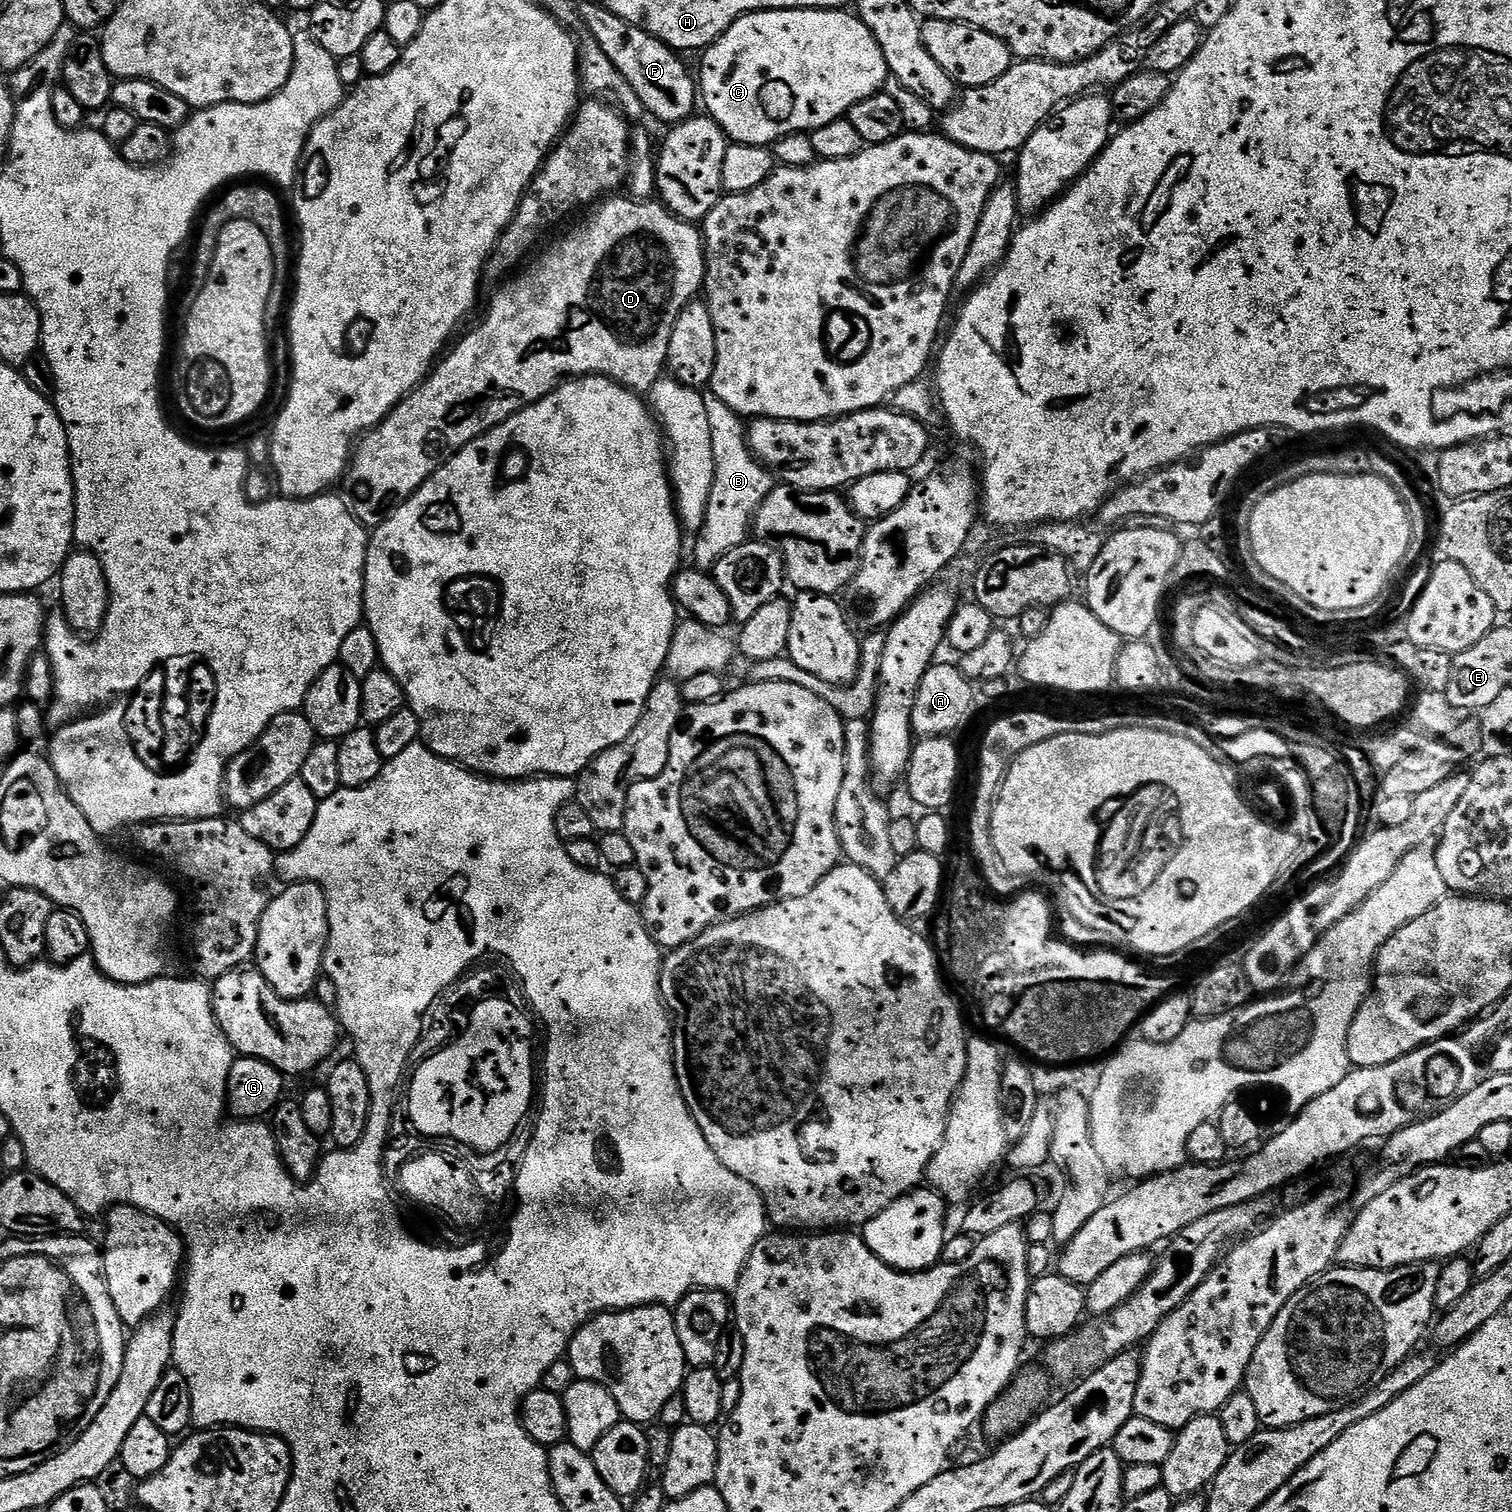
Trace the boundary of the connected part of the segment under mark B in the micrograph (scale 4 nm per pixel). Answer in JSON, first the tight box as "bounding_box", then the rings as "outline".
{"bounding_box":[694,390,774,570],"outline":[[[711,390],[704,392],[704,401],[706,402],[706,414],[710,421],[710,438],[714,445],[714,486],[708,499],[704,526],[694,536],[694,540],[696,540],[694,564],[701,570],[712,570],[715,569],[716,563],[720,559],[726,554],[730,554],[730,550],[748,543],[750,533],[754,528],[756,512],[762,506],[762,502],[766,502],[766,498],[771,494],[774,487],[774,477],[753,456],[752,450],[748,446],[745,421],[737,416],[734,410],[730,410],[730,406],[726,406],[726,402],[722,402],[722,398],[715,396]]]}

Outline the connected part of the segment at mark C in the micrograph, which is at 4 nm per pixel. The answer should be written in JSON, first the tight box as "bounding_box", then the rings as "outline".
{"bounding_box":[698,8,890,146],"outline":[[[777,8],[774,12],[745,12],[742,18],[738,18],[730,26],[730,30],[723,32],[719,38],[717,38],[717,40],[709,46],[709,48],[703,49],[701,56],[704,57],[700,60],[700,74],[698,72],[698,96],[702,101],[702,108],[704,106],[703,111],[718,122],[718,126],[728,136],[729,141],[738,144],[749,144],[750,146],[772,146],[775,145],[776,141],[786,138],[795,132],[807,132],[810,134],[822,126],[826,126],[830,122],[847,117],[849,110],[851,110],[851,108],[853,108],[853,106],[855,106],[858,102],[862,102],[866,98],[870,98],[874,95],[875,92],[881,91],[884,87],[885,80],[887,80],[890,75],[888,67],[886,66],[886,58],[882,54],[882,46],[878,46],[878,42],[874,38],[874,34],[865,24],[863,24],[862,21],[860,21],[859,15],[852,13],[851,16],[851,14],[848,13],[848,10],[829,10],[826,8]]]}

